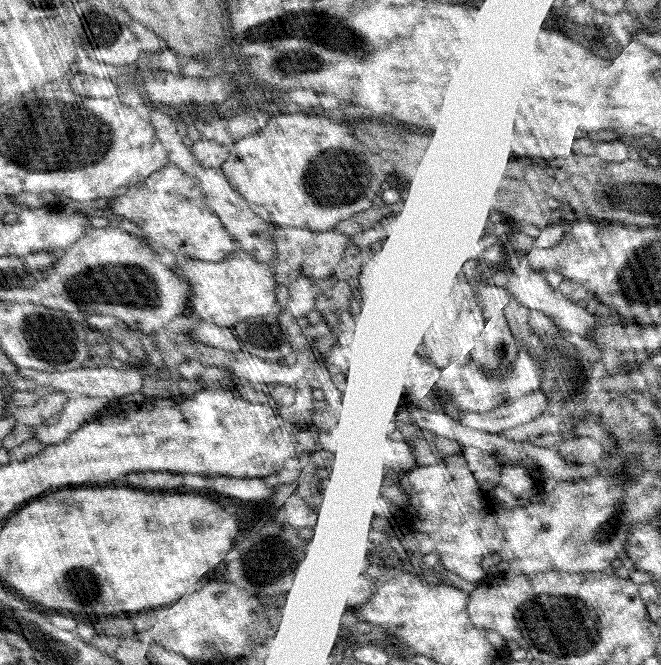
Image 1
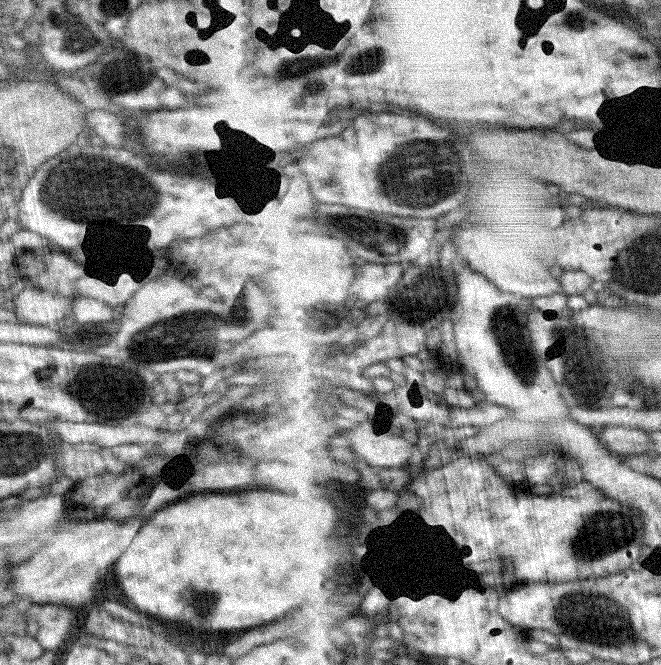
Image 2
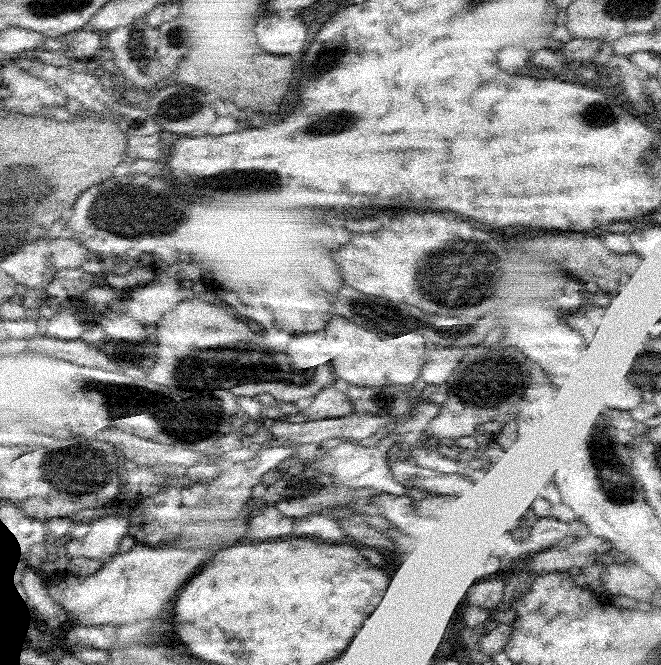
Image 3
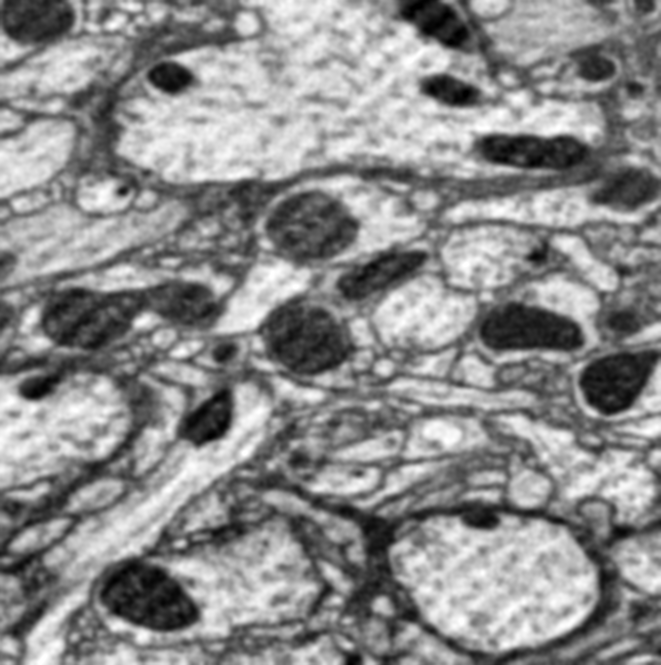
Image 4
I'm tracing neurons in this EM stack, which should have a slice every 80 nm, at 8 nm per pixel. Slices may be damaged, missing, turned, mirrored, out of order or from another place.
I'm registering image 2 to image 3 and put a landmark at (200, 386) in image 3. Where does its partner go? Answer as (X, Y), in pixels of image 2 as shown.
(154, 354)

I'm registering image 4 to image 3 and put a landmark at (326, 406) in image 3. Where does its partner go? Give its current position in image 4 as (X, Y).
(473, 373)

